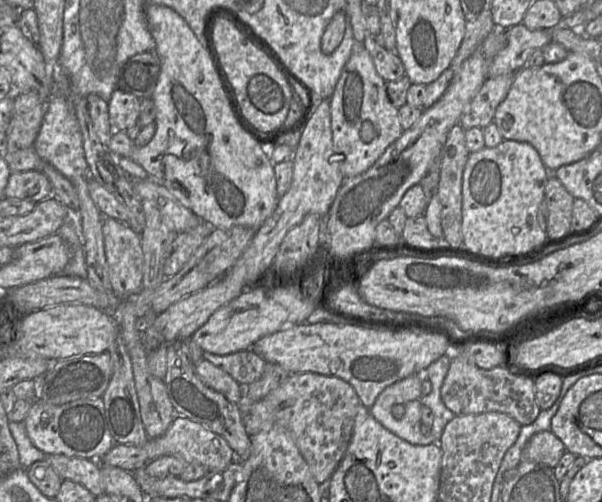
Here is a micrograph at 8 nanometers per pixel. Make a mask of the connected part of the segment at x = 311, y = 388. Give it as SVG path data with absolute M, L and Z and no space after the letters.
M304 372L290 374L282 385L255 403L247 414L243 414L242 419L249 437L261 431L270 430L274 426L282 426L288 429L299 452L307 462L313 477L320 484L330 479L346 452L352 437L354 420L360 403L354 388L343 379Z

